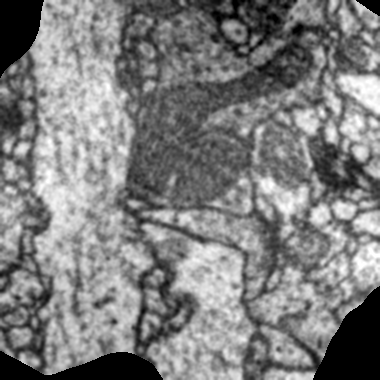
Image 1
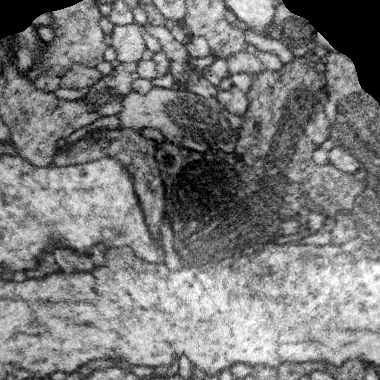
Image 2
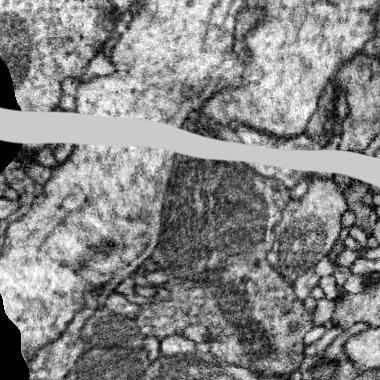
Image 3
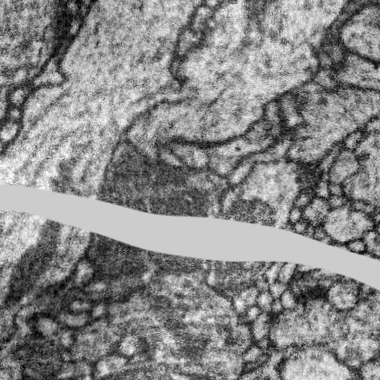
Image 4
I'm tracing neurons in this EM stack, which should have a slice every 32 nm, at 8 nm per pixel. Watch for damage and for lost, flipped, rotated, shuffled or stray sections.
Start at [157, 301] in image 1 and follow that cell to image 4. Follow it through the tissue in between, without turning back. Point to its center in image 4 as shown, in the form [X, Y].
[188, 40]

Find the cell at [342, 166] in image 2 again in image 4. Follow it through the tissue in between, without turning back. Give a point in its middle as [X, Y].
[106, 365]

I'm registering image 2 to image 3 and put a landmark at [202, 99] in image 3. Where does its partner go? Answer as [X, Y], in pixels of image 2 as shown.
[158, 267]

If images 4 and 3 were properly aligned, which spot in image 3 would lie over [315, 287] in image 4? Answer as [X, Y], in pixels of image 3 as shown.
[379, 274]

